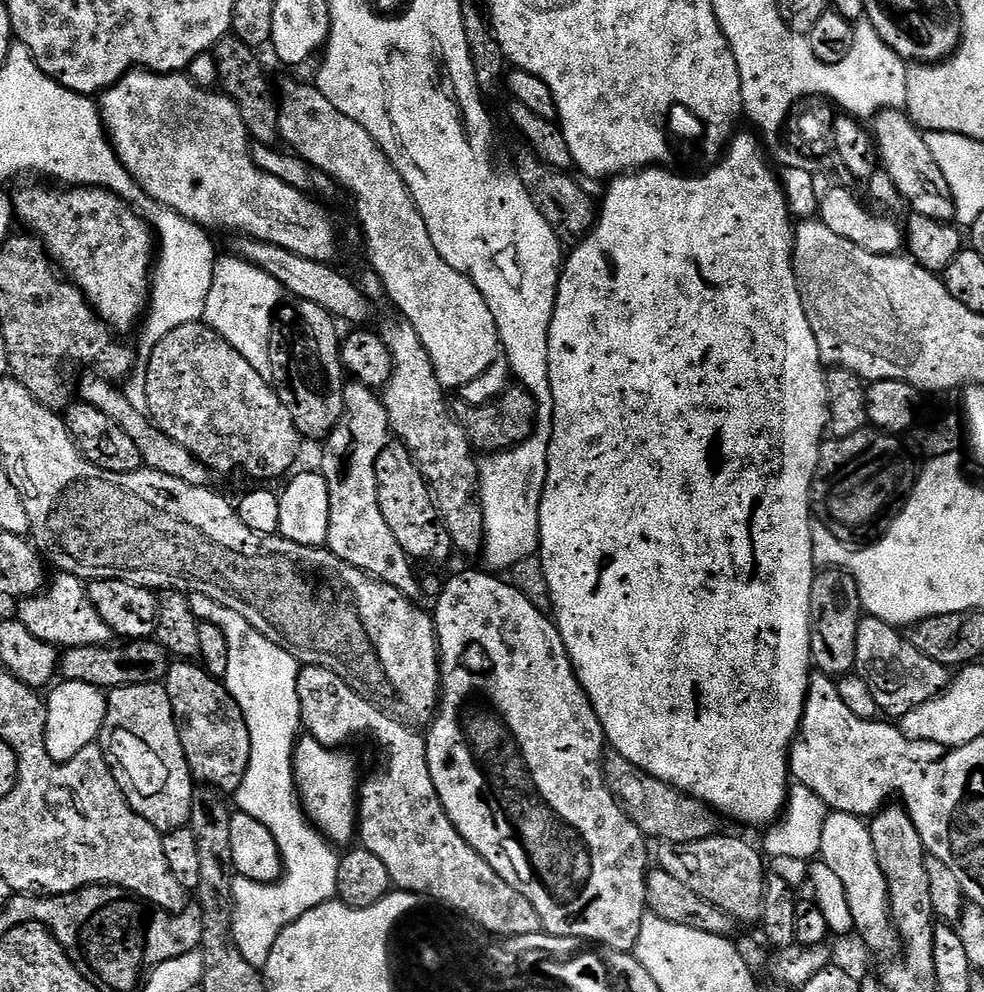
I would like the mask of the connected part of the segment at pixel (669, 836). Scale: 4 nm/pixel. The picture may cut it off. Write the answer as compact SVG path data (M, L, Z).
M614 750L605 751L604 754L604 781L608 783L610 794L614 794L614 798L620 802L620 807L649 841L685 844L717 835L718 816L707 804L692 796L686 796L674 786L654 778Z

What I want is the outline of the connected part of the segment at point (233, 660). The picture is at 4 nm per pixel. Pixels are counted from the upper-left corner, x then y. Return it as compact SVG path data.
M190 592L187 598L196 617L205 624L218 626L226 634L226 642L230 642L230 663L222 683L234 702L242 706L250 730L250 766L242 786L234 793L235 807L270 830L284 864L283 876L276 883L259 884L241 878L232 882L232 940L242 950L246 962L263 969L272 951L277 951L284 929L300 920L302 914L315 912L318 905L329 903L338 886L340 856L305 816L292 772L292 755L302 732L298 702L298 674L302 665L281 644L270 642L266 634L254 630L238 610L230 610L214 598L206 598L206 594Z

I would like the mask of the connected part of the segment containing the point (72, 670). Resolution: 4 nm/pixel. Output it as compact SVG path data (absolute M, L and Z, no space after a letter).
M155 638L149 639L129 639L121 643L121 648L117 646L78 646L77 648L66 648L60 652L59 675L65 681L89 683L90 686L103 690L121 688L131 684L159 684L168 675L168 665L170 663L170 653Z

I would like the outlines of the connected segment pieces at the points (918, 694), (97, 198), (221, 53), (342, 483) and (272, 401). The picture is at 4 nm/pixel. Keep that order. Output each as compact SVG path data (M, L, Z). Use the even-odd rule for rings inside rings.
M867 614L861 615L858 626L855 671L864 679L866 686L870 686L870 694L874 694L874 702L878 702L881 713L889 712L892 718L905 716L914 710L914 706L930 702L948 687L950 679L949 669L926 658L922 650L914 650L899 627Z
M36 182L11 197L14 216L39 240L51 262L88 300L89 306L113 333L128 332L141 323L150 304L150 277L154 271L154 229L127 200L107 188L49 186Z
M229 34L216 45L214 55L219 87L224 95L236 101L238 114L242 114L242 122L246 122L249 137L257 144L279 145L281 138L278 96L268 89L268 76L264 73L263 62L256 57L259 56L257 49L239 40L235 34Z
M359 382L344 386L344 413L338 426L323 441L324 457L318 465L330 494L330 522L328 523L327 549L342 562L350 562L383 584L394 586L404 596L421 595L422 584L416 581L413 561L398 546L386 518L382 518L382 506L378 506L378 478L376 463L378 454L390 443L388 415L383 399L373 389Z
M204 322L178 326L178 330L170 330L154 346L148 359L146 398L150 398L148 415L152 423L174 438L178 446L186 446L213 474L245 472L256 482L272 482L268 480L287 477L297 467L296 455L300 452L302 437L294 426L294 418L290 418L290 410L282 406L270 380L258 374L226 338Z

